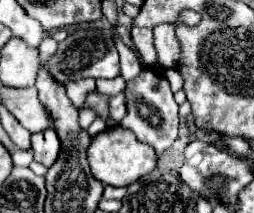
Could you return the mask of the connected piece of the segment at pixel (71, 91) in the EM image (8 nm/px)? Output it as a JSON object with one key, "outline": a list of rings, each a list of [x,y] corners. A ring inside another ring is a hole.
{"outline":[[[84,79],[84,81],[72,81],[72,85],[66,85],[66,93],[70,97],[70,101],[80,109],[84,105],[84,97],[86,93],[90,93],[94,89],[94,81],[92,79]]]}

